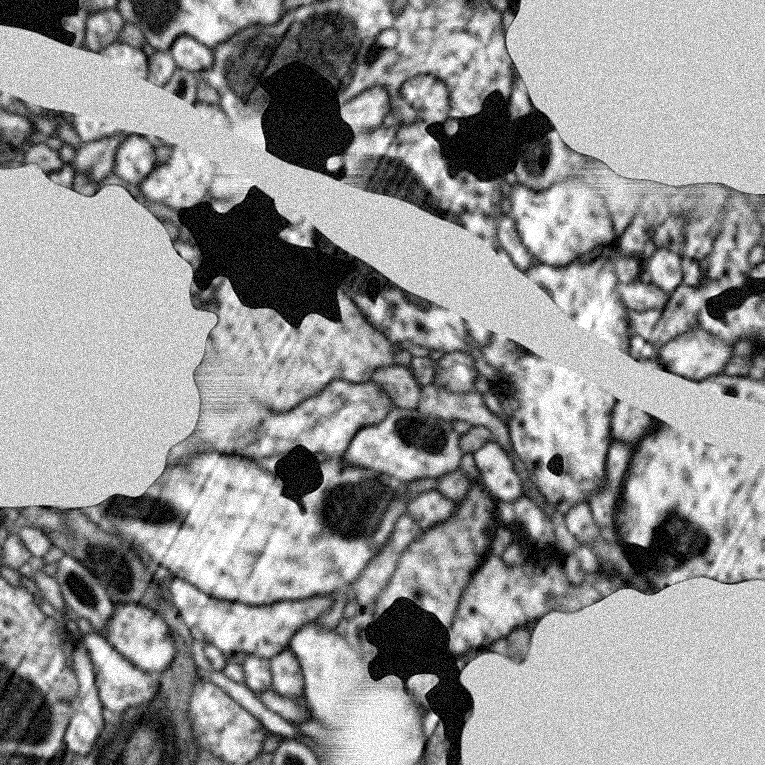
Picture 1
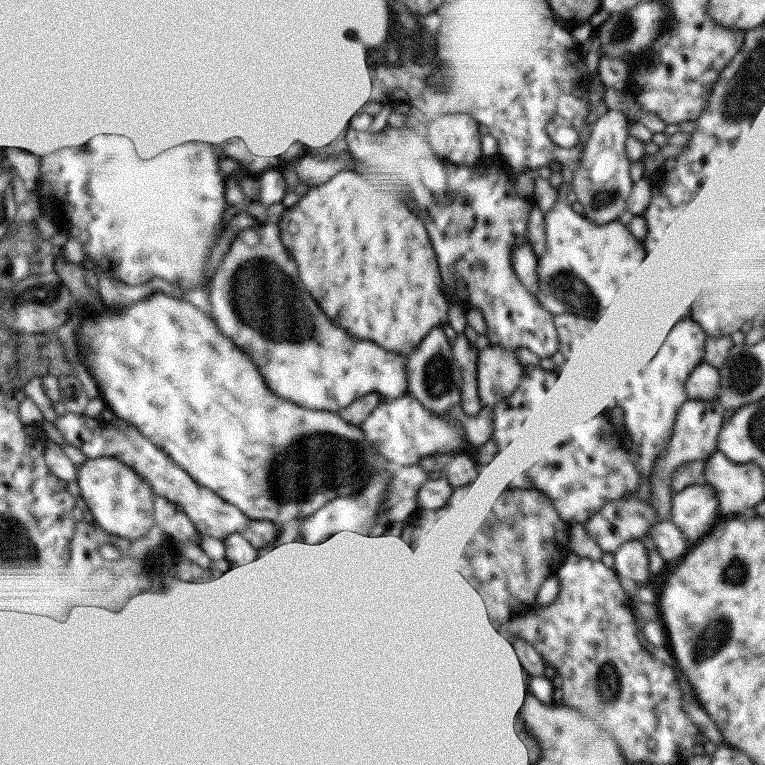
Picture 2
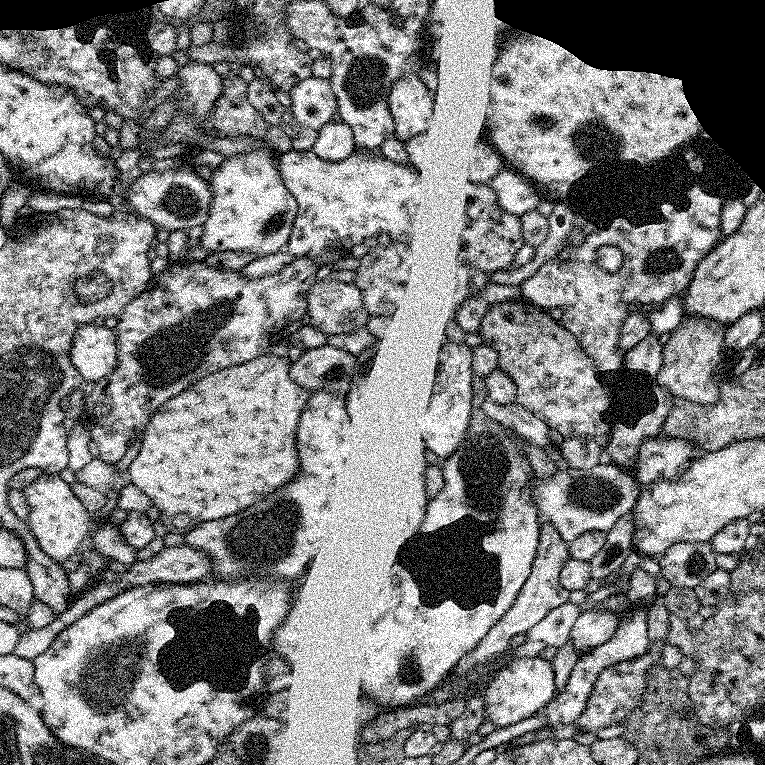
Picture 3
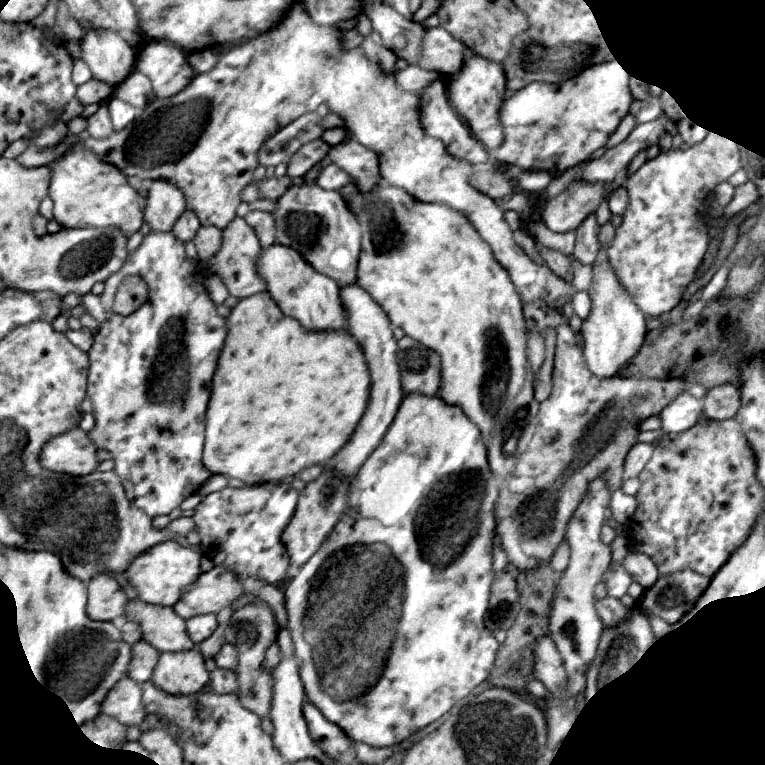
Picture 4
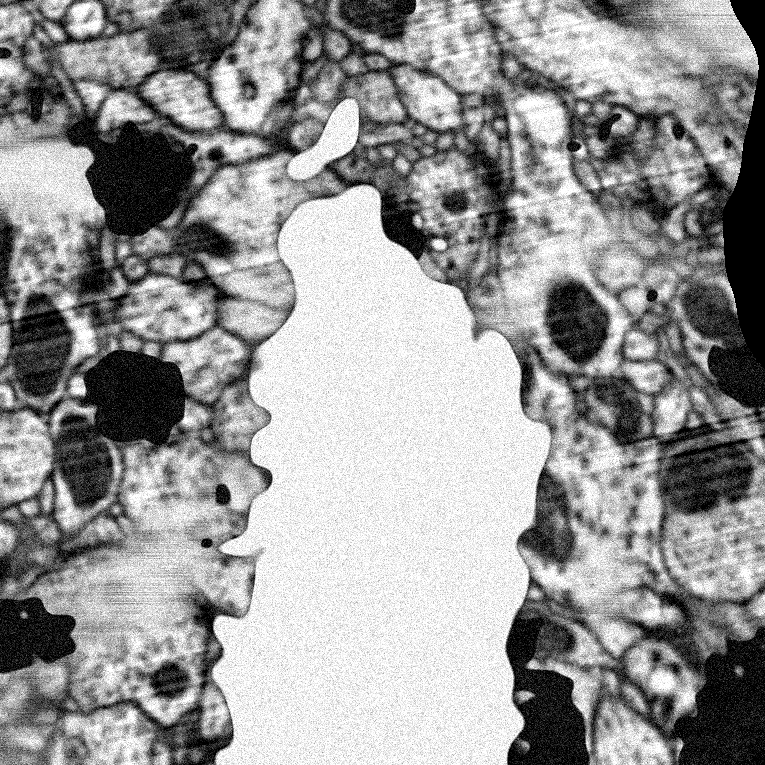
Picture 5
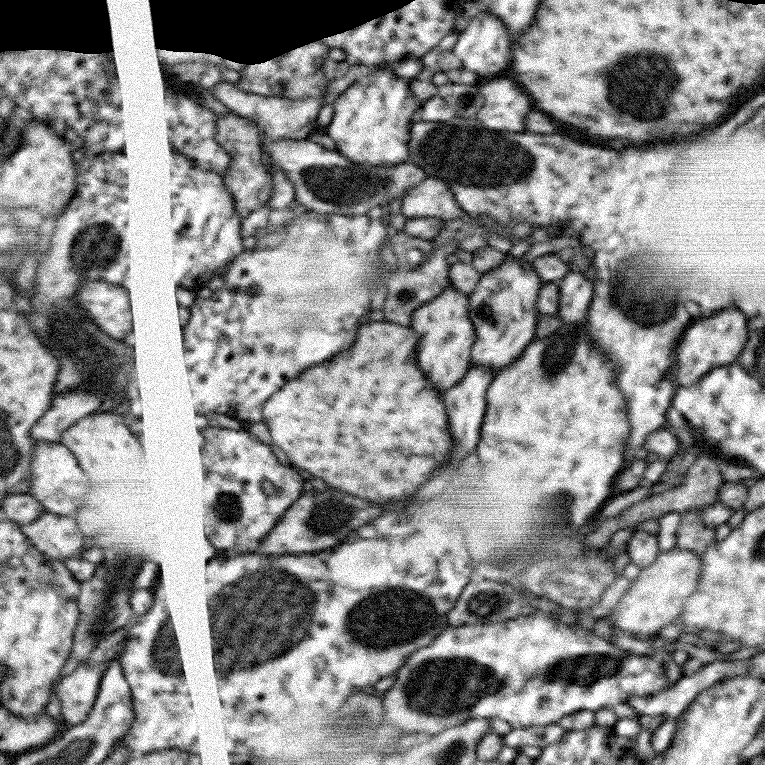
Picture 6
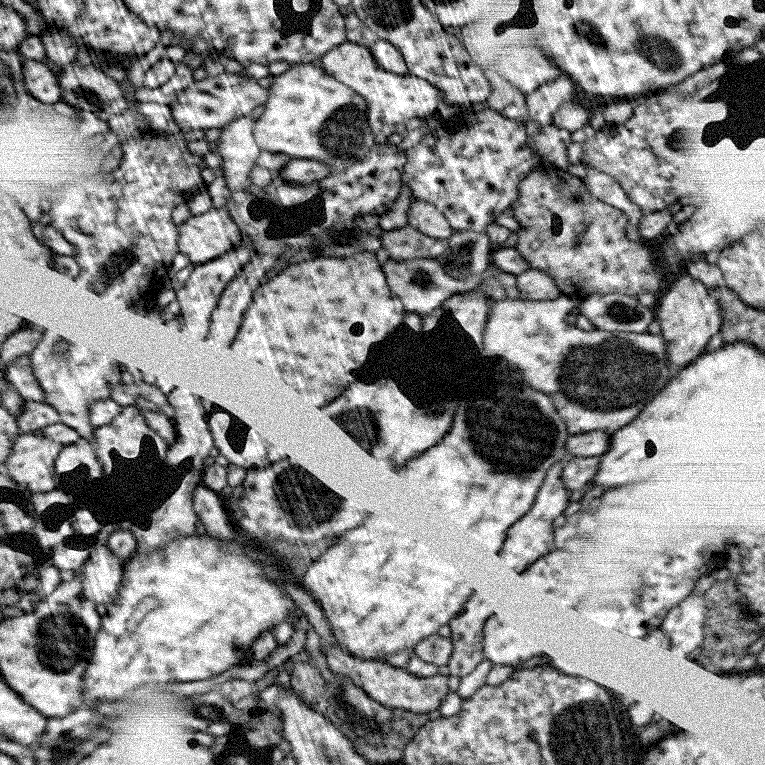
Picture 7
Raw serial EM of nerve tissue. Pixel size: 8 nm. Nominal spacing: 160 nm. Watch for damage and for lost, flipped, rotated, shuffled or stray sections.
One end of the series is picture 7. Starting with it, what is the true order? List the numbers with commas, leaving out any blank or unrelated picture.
7, 2, 3, 1, 4, 6, 5

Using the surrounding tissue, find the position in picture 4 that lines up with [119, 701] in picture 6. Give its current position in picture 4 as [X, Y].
[338, 742]

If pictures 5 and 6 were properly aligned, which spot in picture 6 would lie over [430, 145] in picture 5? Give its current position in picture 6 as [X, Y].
[634, 570]

